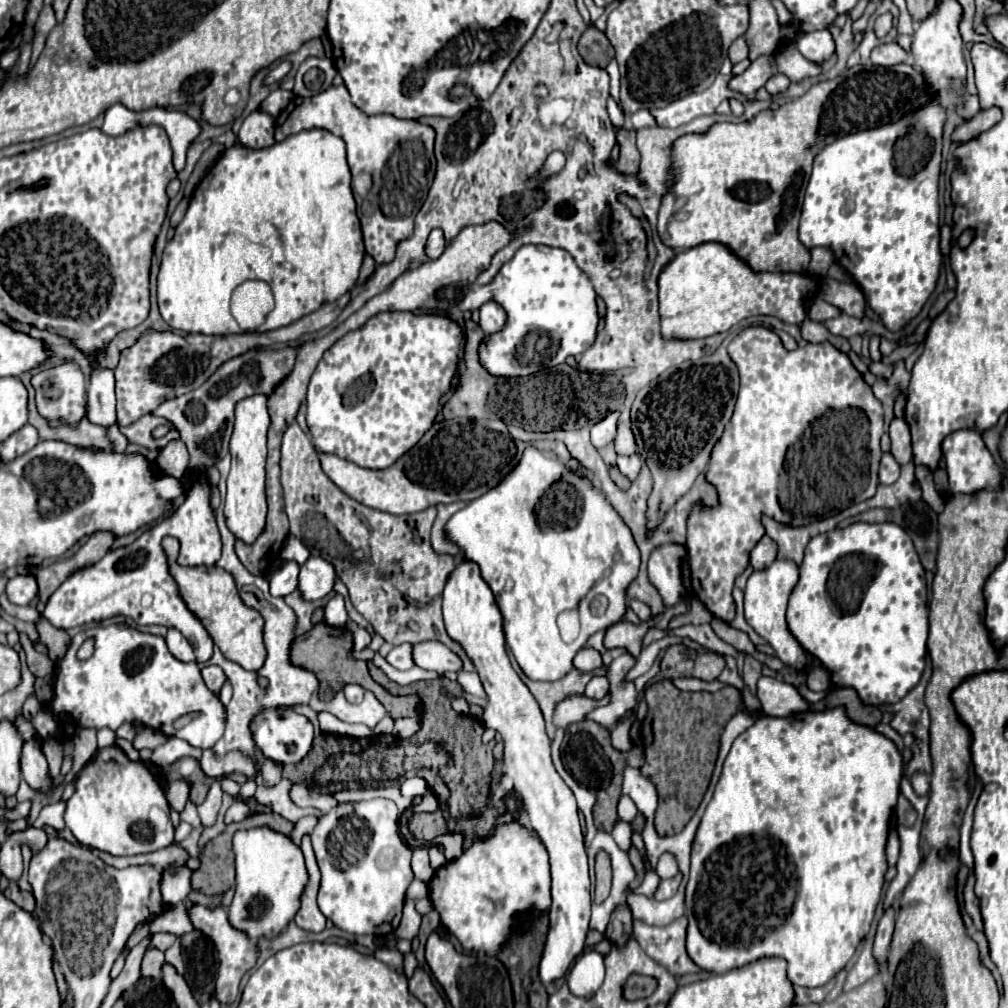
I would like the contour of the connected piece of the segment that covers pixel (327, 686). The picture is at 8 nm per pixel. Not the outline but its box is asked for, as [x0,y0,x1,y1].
[290,623,420,719]

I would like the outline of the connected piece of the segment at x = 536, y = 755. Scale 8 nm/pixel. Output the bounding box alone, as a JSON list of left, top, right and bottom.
[444,557,590,985]

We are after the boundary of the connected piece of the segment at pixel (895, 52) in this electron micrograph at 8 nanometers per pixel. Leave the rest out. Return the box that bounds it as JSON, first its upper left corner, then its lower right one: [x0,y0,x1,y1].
[870,41,908,67]

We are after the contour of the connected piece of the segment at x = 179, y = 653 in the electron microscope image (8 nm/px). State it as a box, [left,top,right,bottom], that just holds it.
[166,629,194,661]

